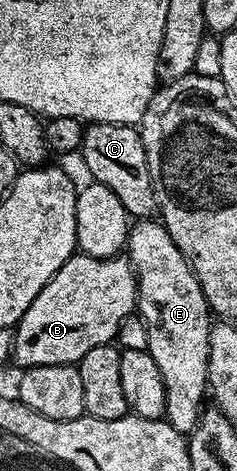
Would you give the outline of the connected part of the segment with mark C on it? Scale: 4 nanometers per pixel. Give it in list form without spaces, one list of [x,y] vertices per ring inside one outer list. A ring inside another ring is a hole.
[[[110,123],[89,124],[78,153],[84,156],[84,165],[92,176],[89,178],[97,185],[110,187],[110,191],[122,199],[122,207],[126,207],[129,218],[148,219],[157,212],[154,187],[146,165],[146,147],[142,147],[139,128]]]

